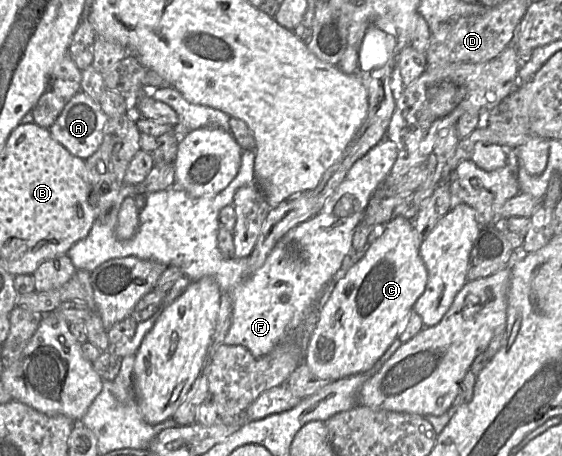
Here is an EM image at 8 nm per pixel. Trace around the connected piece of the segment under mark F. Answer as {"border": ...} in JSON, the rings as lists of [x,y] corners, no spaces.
{"border":[[[385,138],[365,156],[358,159],[349,169],[344,180],[325,202],[322,210],[313,218],[290,229],[275,245],[263,265],[252,275],[246,277],[245,258],[227,258],[218,248],[217,235],[220,227],[219,213],[227,205],[232,205],[236,191],[245,185],[255,183],[255,152],[243,150],[240,169],[236,177],[221,192],[209,197],[192,197],[181,188],[170,188],[146,195],[146,205],[139,213],[139,229],[135,236],[121,241],[116,236],[119,213],[127,197],[138,194],[137,186],[124,183],[115,204],[104,220],[95,221],[87,237],[68,250],[66,255],[77,270],[92,272],[106,261],[116,258],[135,257],[151,260],[166,267],[179,268],[191,282],[204,277],[213,278],[221,292],[231,294],[233,299],[232,323],[225,337],[227,345],[240,345],[247,348],[255,357],[270,353],[282,340],[305,324],[305,315],[315,310],[315,301],[341,267],[346,255],[352,251],[353,234],[363,218],[366,207],[375,191],[389,174],[398,155],[397,146]]]}

